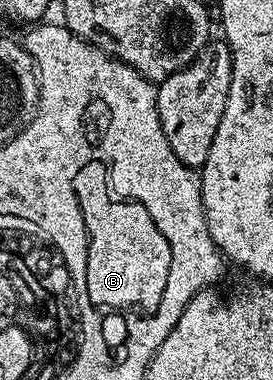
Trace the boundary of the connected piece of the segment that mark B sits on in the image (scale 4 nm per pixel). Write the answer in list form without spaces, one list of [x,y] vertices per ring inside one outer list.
[[[78,187],[78,219],[83,225],[83,282],[85,293],[90,293],[94,301],[102,303],[136,303],[142,299],[144,307],[154,307],[160,297],[166,297],[171,278],[177,273],[177,265],[172,260],[172,245],[150,221],[148,213],[138,207],[130,209],[130,227],[126,227],[126,209],[106,209],[102,199],[86,199],[86,187]]]

